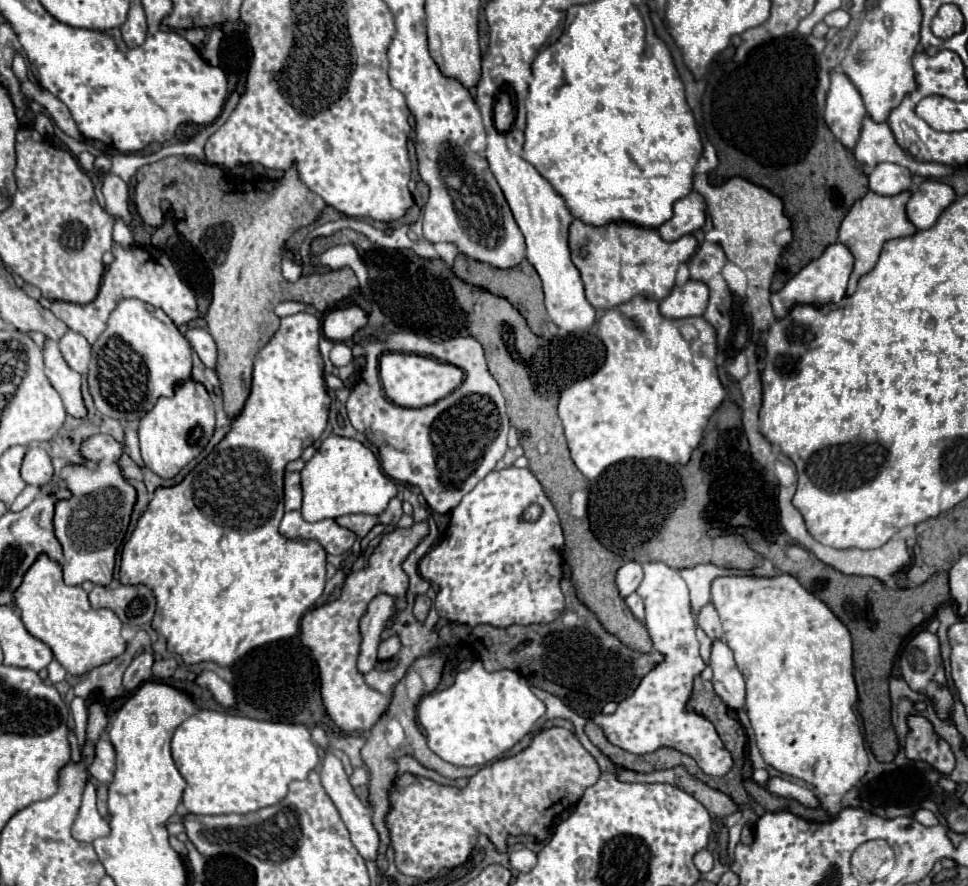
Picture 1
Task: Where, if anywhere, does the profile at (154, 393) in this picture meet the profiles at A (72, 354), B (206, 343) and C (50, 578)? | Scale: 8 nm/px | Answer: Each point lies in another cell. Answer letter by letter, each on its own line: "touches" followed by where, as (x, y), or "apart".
A: touches (90, 359)
B: touches (188, 343)
C: apart

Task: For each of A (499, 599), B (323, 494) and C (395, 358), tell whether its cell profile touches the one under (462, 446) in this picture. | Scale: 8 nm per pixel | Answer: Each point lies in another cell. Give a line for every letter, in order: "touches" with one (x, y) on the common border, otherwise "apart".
A: touches (472, 489)
B: touches (382, 467)
C: touches (428, 356)

